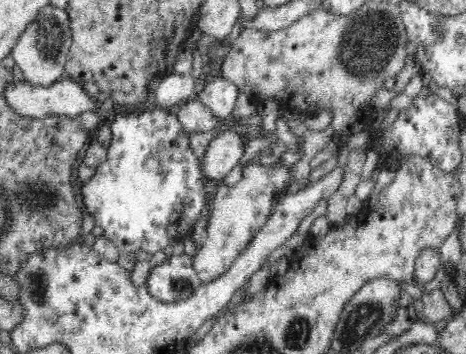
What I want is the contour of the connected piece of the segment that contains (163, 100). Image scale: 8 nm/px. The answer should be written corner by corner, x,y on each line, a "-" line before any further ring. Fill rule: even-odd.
174,73
163,77
153,92
158,107
175,110
181,104
196,99
195,81
196,79
192,77
192,74

